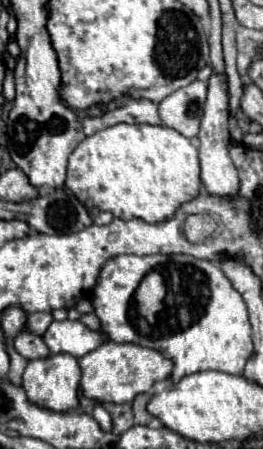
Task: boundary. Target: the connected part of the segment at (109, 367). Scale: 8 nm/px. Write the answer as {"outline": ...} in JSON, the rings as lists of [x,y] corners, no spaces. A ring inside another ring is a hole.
{"outline":[[[103,342],[97,350],[85,354],[79,358],[81,366],[81,392],[83,396],[97,400],[97,402],[113,402],[113,404],[125,404],[131,402],[137,394],[149,392],[149,388],[155,382],[167,380],[173,368],[173,362],[165,358],[161,352],[143,348],[137,344],[117,344],[117,342]]]}

